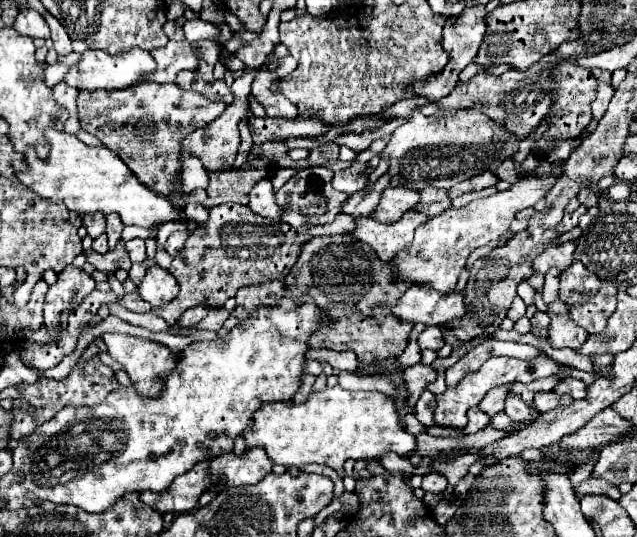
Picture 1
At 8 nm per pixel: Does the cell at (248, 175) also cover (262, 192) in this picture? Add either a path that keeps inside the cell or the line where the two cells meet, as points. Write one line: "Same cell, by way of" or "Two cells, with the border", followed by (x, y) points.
Two cells, with the border (248, 206), (249, 194), (251, 193), (252, 187), (254, 187), (254, 185), (258, 181), (270, 177)

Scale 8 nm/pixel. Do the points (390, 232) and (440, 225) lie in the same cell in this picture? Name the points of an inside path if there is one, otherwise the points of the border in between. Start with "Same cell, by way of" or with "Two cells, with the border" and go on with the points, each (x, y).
Two cells, with the border (389, 262), (396, 256), (396, 253), (408, 248), (412, 244), (412, 241), (415, 239), (417, 226), (423, 225), (426, 221), (429, 221), (429, 218)

